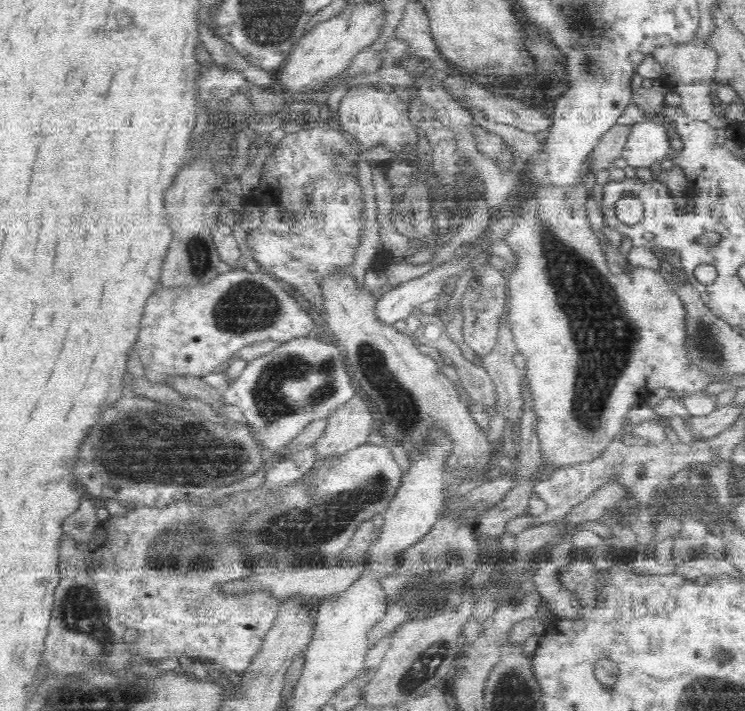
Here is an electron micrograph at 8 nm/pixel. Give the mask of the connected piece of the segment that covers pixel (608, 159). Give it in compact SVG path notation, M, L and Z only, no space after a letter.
M632 124L617 125L617 127L610 128L599 136L593 150L593 159L591 162L591 166L595 172L608 169L608 166L610 166L614 159L620 158L621 148L624 146L624 141L632 127Z

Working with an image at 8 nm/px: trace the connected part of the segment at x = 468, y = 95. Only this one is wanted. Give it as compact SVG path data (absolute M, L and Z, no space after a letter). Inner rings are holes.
M446 76L444 80L439 80L438 83L443 91L447 92L454 101L466 104L468 109L472 111L472 114L482 114L488 121L508 124L508 126L511 126L516 130L530 132L530 134L535 134L542 130L548 131L552 124L551 116L544 118L544 116L540 116L538 112L526 108L526 104L522 104L522 102L518 102L518 100L512 100L512 98L506 98L506 96L492 94L490 90L486 90L486 88L480 86L480 84L474 84L472 80L466 80L466 78L460 78L460 76ZM522 108L524 108L524 110L522 110ZM526 110L528 110L530 114L526 114Z

